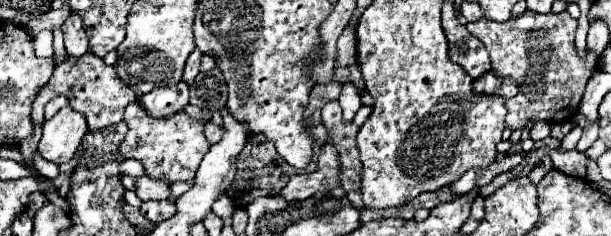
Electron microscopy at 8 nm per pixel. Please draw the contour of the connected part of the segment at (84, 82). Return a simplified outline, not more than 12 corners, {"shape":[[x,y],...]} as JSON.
{"shape":[[89,51],[67,57],[35,97],[43,107],[65,95],[89,131],[119,123],[137,95],[115,67]]}

